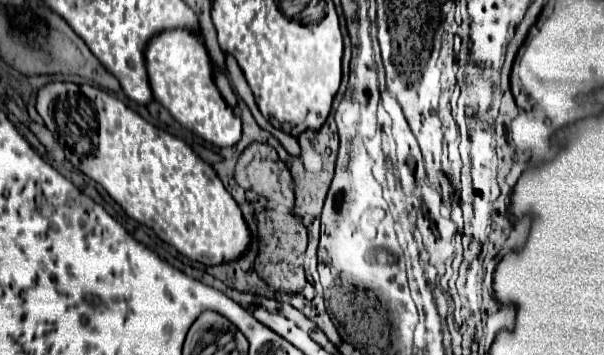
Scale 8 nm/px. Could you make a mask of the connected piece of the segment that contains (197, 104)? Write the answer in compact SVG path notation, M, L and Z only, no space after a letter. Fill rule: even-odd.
M166 30L152 38L146 50L146 68L154 100L158 100L184 128L218 148L236 146L242 134L240 118L222 100L212 80L212 60L202 36L188 30Z

